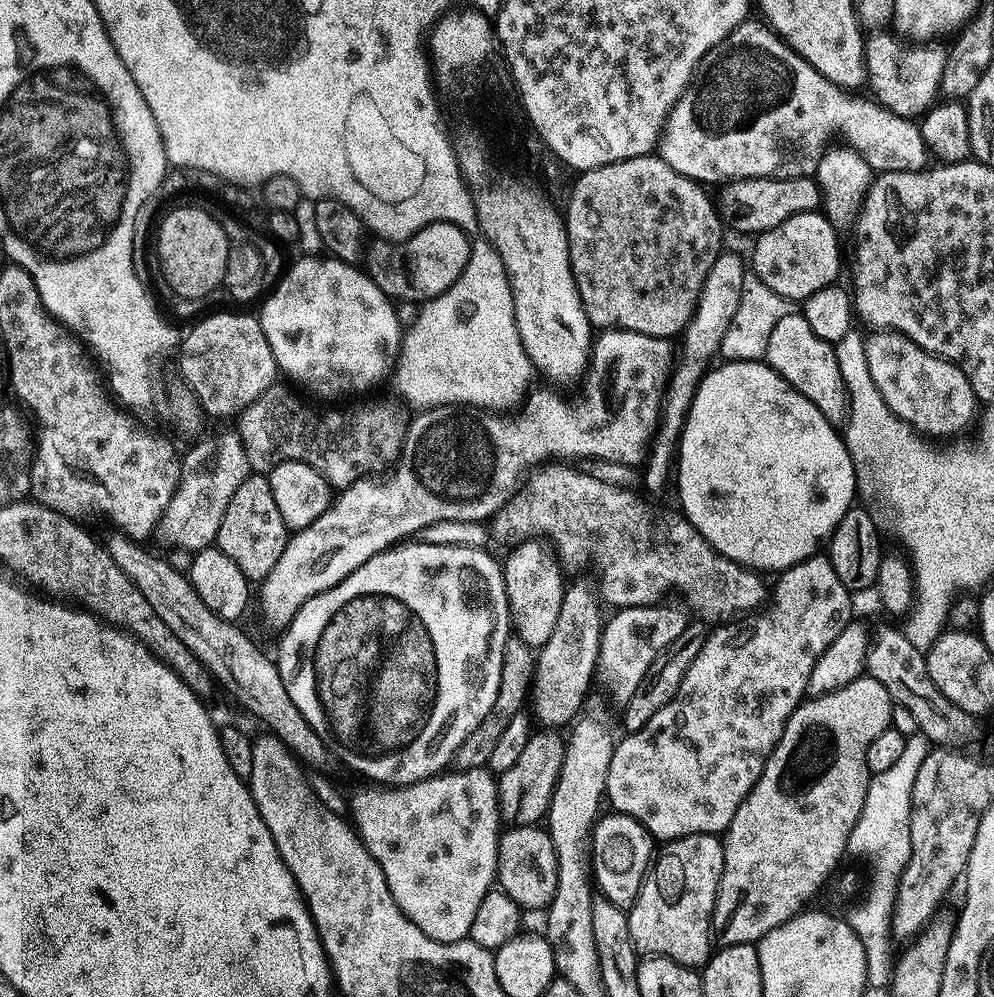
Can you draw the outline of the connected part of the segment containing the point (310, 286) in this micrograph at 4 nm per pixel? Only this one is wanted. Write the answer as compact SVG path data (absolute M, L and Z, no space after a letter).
M327 258L328 260L300 260L284 277L280 280L280 285L267 293L266 299L263 301L264 309L258 312L258 319L262 330L265 331L266 340L270 342L270 346L276 344L276 351L273 352L274 358L280 356L279 360L284 360L284 365L279 368L283 375L287 375L289 381L300 376L295 382L300 386L310 386L316 388L316 392L320 396L348 396L351 392L364 392L367 388L375 386L379 380L389 379L390 373L395 369L396 361L400 355L400 341L402 339L402 324L400 328L400 320L396 317L396 312L392 309L393 301L385 296L383 290L374 283L371 278L366 275L359 267L353 266L351 263L344 263L340 259Z

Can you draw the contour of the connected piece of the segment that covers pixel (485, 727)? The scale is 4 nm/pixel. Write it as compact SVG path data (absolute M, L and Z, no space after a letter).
M519 638L508 639L502 658L502 682L498 682L498 698L494 698L494 706L490 714L486 714L486 718L482 718L482 722L469 734L466 742L458 746L454 764L459 771L469 772L471 768L485 767L498 742L498 737L502 735L502 730L510 726L510 718L521 715L523 708L520 707L523 704L525 707L530 696L532 678L536 675L536 657L537 653L526 642L522 642Z

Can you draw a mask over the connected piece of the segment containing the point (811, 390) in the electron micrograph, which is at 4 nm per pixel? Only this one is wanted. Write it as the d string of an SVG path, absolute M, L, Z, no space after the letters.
M804 315L787 316L782 318L782 322L778 322L778 326L774 326L774 334L770 334L766 363L791 388L814 402L814 406L818 406L818 410L832 425L847 425L850 413L848 387L844 385L836 349L818 334L814 334L814 330L810 330L810 322L806 322Z

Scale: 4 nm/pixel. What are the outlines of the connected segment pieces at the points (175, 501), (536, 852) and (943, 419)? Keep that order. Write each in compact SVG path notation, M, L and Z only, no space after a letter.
M235 431L208 439L195 443L185 456L183 453L176 489L158 525L158 536L160 534L162 543L169 544L169 549L185 549L195 554L202 548L215 545L226 506L230 506L234 490L238 490L250 474L244 444Z
M512 828L499 833L500 845L496 855L496 880L499 891L519 904L521 909L547 909L558 886L558 858L547 831L540 828Z
M872 330L867 333L864 342L864 361L866 366L870 370L870 378L874 378L874 386L878 386L878 390L882 394L882 398L886 402L886 406L890 406L890 410L895 416L900 416L908 424L917 426L919 429L925 430L929 428L932 432L952 432L955 428L966 425L971 416L975 414L976 407L978 407L978 401L976 399L976 392L970 386L970 382L966 378L966 374L961 370L957 364L951 364L948 360L941 360L940 357L935 356L933 352L927 352L924 348L920 348L914 343L911 335L903 332L891 331L891 330Z

